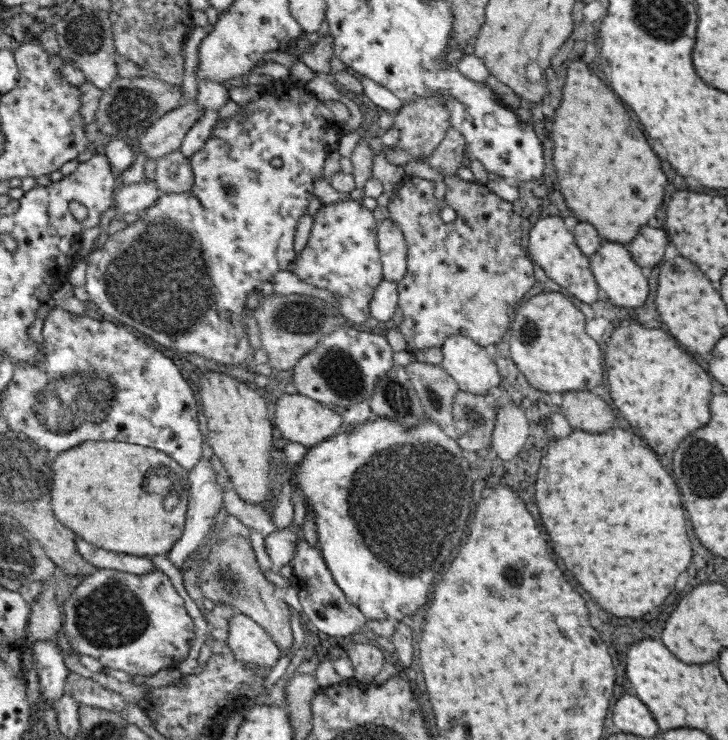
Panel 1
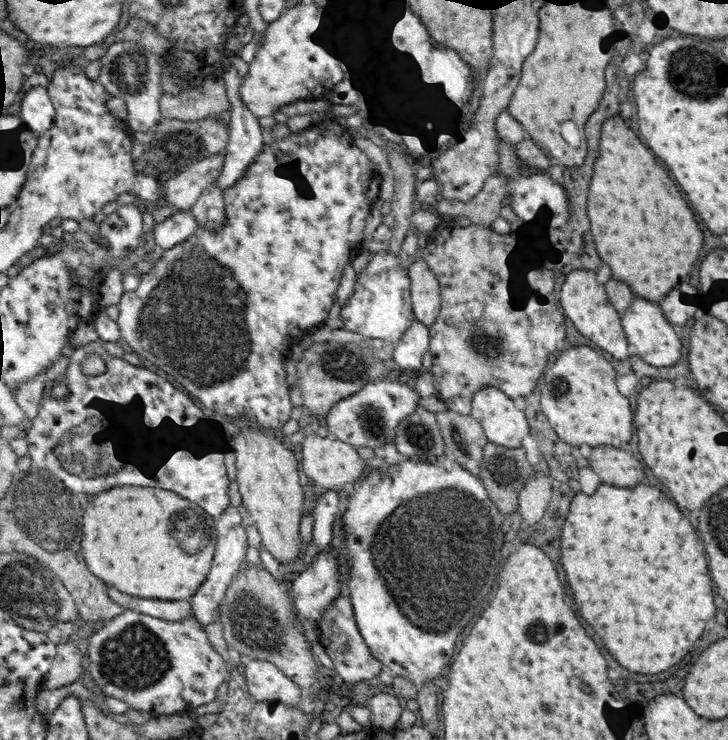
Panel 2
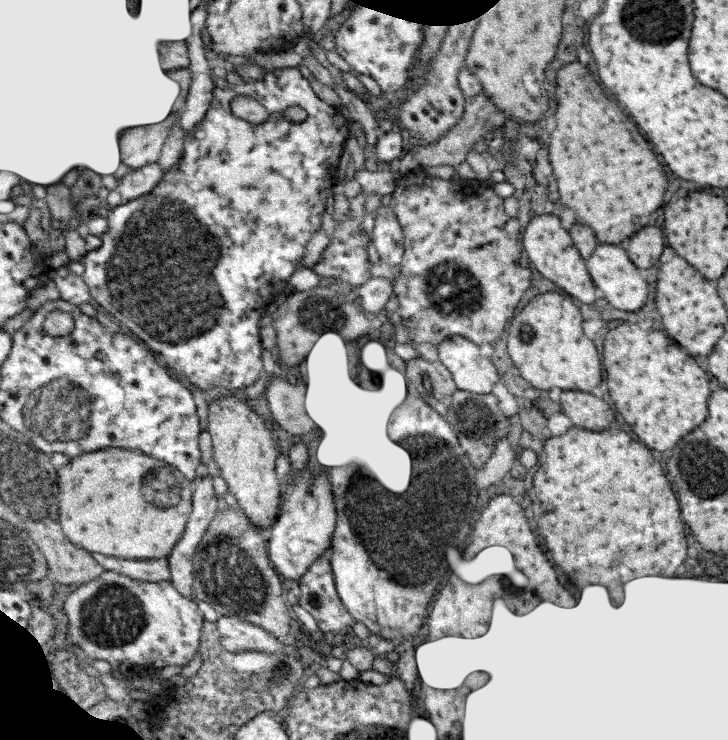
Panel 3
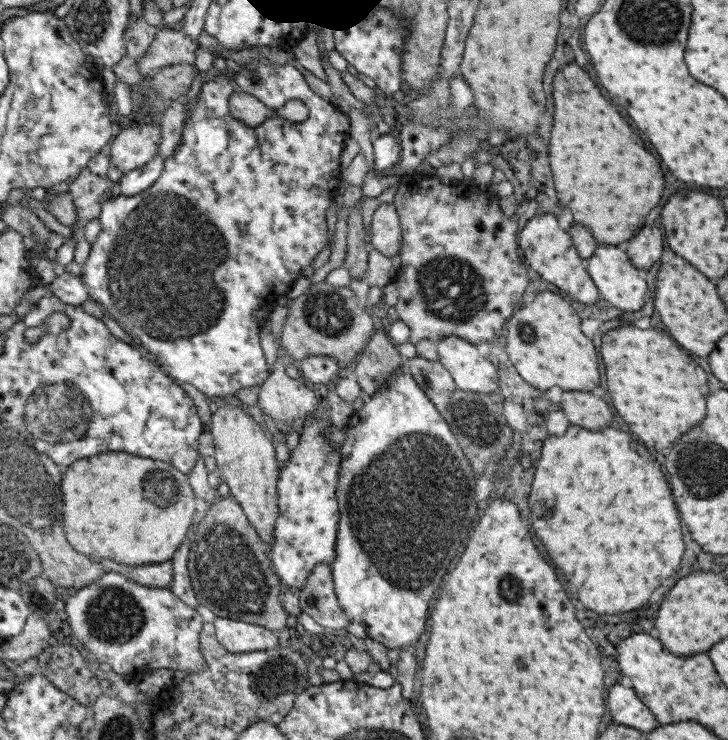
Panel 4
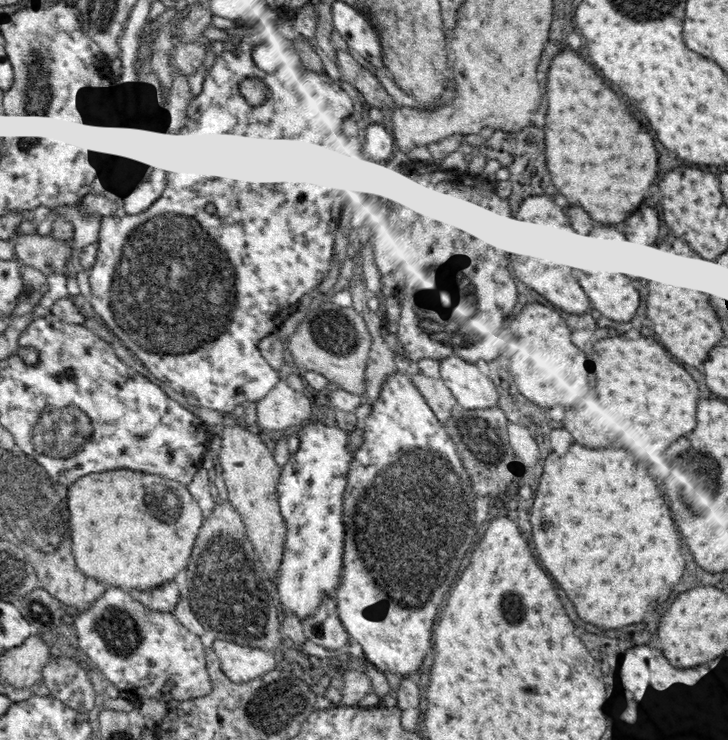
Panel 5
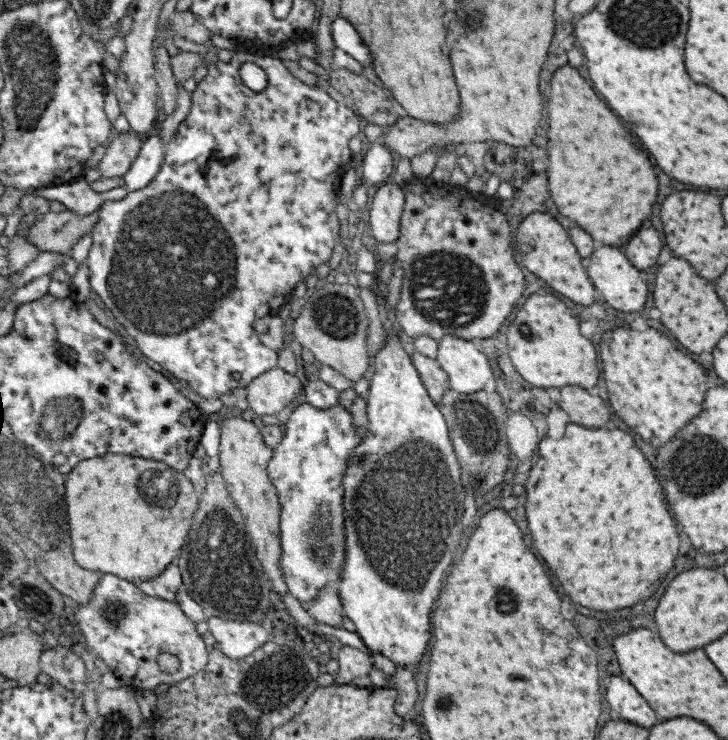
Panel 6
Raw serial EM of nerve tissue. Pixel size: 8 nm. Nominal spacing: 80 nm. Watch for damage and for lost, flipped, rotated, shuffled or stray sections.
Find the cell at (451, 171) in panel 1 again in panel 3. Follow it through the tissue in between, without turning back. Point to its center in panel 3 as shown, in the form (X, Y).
(480, 115)

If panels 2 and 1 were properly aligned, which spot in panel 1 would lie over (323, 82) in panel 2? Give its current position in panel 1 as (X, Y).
(283, 35)

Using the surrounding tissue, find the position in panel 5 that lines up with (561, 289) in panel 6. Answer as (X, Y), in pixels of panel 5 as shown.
(553, 300)

